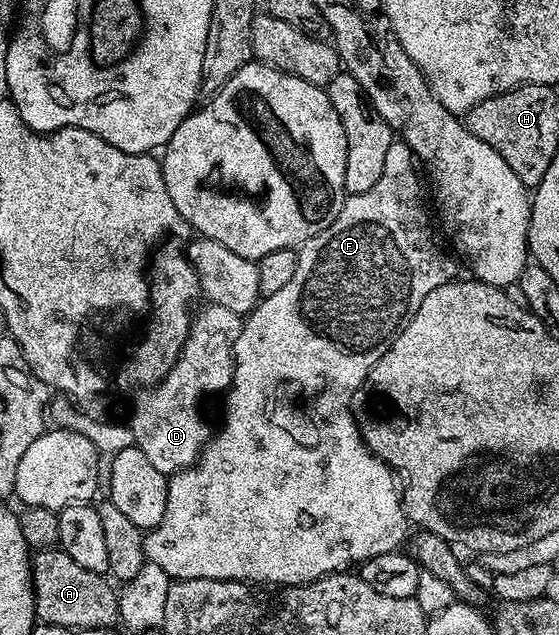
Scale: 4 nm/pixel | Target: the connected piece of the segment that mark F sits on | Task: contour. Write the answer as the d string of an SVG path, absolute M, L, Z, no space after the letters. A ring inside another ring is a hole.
M399 138L393 139L390 150L386 150L386 166L382 178L378 178L378 182L374 182L370 190L348 196L336 221L326 226L326 230L314 234L314 238L310 238L305 244L299 245L296 269L290 282L286 282L282 290L274 290L274 294L263 297L256 307L243 317L240 333L234 342L236 365L232 371L232 384L223 397L224 421L220 424L220 433L217 436L215 433L204 445L204 450L195 464L168 476L166 514L162 522L144 538L145 557L151 563L153 560L165 572L165 577L173 581L214 578L243 580L256 586L295 586L309 584L318 578L329 576L332 572L347 572L353 566L359 566L378 554L397 551L403 545L400 543L404 540L404 531L409 531L410 525L404 514L402 488L398 483L397 473L365 444L361 425L356 425L356 420L352 417L352 395L360 387L365 387L368 375L378 358L382 358L382 354L390 350L394 338L398 338L401 330L414 318L418 306L422 306L422 298L426 298L430 290L457 279L455 262L444 253L443 246L436 241L436 232L432 229L434 216L430 208L428 213L428 208L424 205L424 192L426 196L426 188L418 171L418 161L410 146L406 146ZM283 384L292 384L292 392L283 392L280 389Z

